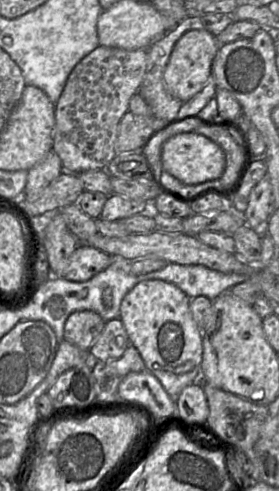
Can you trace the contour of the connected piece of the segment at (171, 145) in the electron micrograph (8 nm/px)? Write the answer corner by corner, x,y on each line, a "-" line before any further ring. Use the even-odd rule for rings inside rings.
195,132
179,133
170,137
162,146
162,168
184,184
199,184
221,179
225,172
226,156
219,146
221,140

